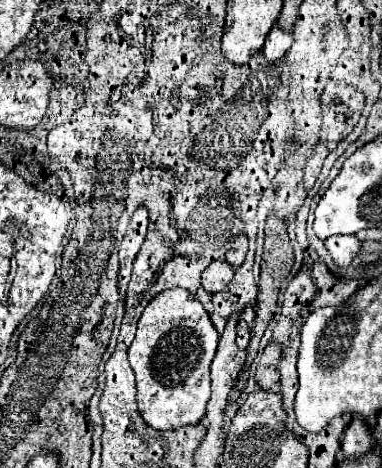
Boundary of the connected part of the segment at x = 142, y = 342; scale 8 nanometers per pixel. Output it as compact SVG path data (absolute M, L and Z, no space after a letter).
M165 289L145 307L137 335L129 347L129 365L137 377L137 405L143 421L157 431L173 431L185 425L195 425L205 417L205 405L211 395L209 365L217 351L219 333L215 331L209 313L187 289Z

